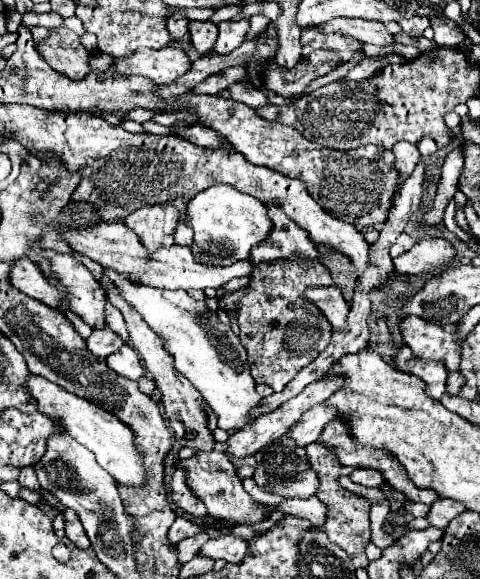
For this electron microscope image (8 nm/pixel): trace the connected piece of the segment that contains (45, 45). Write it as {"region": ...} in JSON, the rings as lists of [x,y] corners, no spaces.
{"region":[[[66,26],[50,30],[50,38],[36,46],[40,56],[60,74],[82,80],[90,74],[90,52],[80,44],[76,32]]]}

